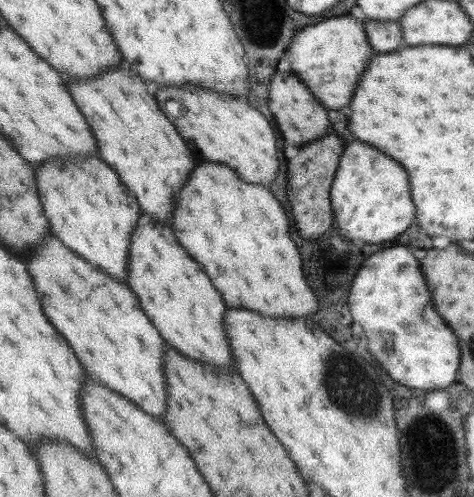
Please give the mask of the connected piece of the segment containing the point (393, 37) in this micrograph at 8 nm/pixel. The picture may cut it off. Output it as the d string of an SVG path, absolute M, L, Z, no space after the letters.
M364 20L363 27L370 47L376 53L394 51L402 45L402 32L398 21Z

